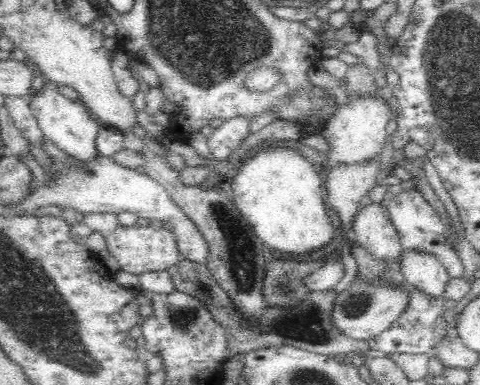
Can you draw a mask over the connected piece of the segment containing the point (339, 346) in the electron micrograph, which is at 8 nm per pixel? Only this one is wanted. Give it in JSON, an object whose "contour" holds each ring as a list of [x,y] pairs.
{"contour":[[[181,258],[167,271],[172,275],[177,291],[190,296],[193,300],[198,300],[198,303],[210,312],[214,321],[225,330],[226,350],[220,360],[220,369],[223,368],[224,362],[236,354],[256,350],[258,347],[274,346],[274,344],[289,343],[320,354],[340,356],[342,352],[365,351],[369,347],[368,340],[352,338],[337,325],[334,318],[334,304],[338,294],[334,286],[328,290],[310,291],[308,296],[298,298],[292,305],[268,303],[258,314],[248,314],[238,307],[238,303],[230,299],[227,290],[220,286],[208,267]]]}

